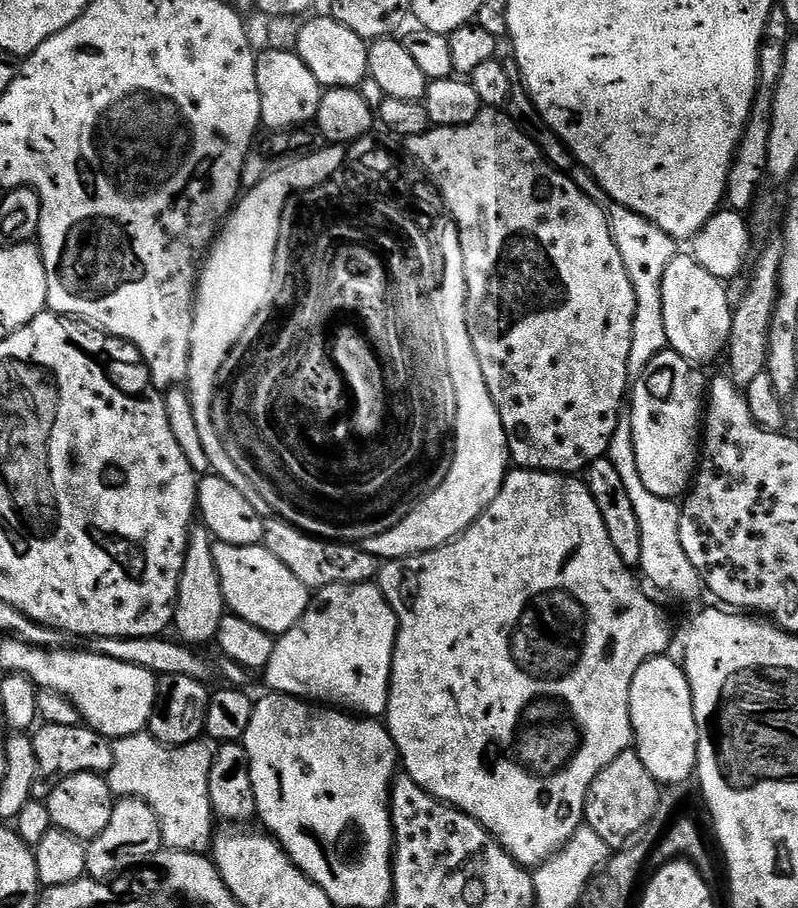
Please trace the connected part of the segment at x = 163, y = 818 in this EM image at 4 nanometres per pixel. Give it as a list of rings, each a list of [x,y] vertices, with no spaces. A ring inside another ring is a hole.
[[[147,731],[133,736],[121,736],[113,743],[114,762],[112,769],[106,773],[106,779],[113,797],[137,796],[145,800],[158,814],[160,838],[165,849],[173,852],[207,853],[214,839],[214,813],[210,802],[210,766],[213,749],[204,742],[194,744],[163,744],[153,738]]]

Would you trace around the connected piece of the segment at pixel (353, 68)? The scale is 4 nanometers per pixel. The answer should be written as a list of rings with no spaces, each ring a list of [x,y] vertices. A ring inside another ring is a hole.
[[[331,14],[324,16],[313,15],[313,20],[305,19],[300,24],[298,46],[296,53],[310,66],[310,74],[318,78],[325,89],[355,88],[359,89],[361,82],[368,75],[368,44],[350,26],[342,26]],[[308,20],[308,21],[307,21]]]

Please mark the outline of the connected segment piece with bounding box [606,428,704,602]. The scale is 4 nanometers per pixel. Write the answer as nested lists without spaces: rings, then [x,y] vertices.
[[[619,428],[612,435],[608,444],[606,458],[617,467],[622,482],[625,483],[626,494],[634,505],[638,517],[639,532],[642,534],[642,554],[639,569],[658,588],[682,598],[686,602],[694,602],[704,595],[703,580],[700,572],[687,558],[682,550],[680,532],[680,507],[677,501],[658,498],[642,483],[638,473],[637,455],[634,454],[634,444],[631,429]]]

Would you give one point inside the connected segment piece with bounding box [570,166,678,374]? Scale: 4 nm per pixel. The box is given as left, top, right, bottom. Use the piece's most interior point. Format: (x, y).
(647, 250)

